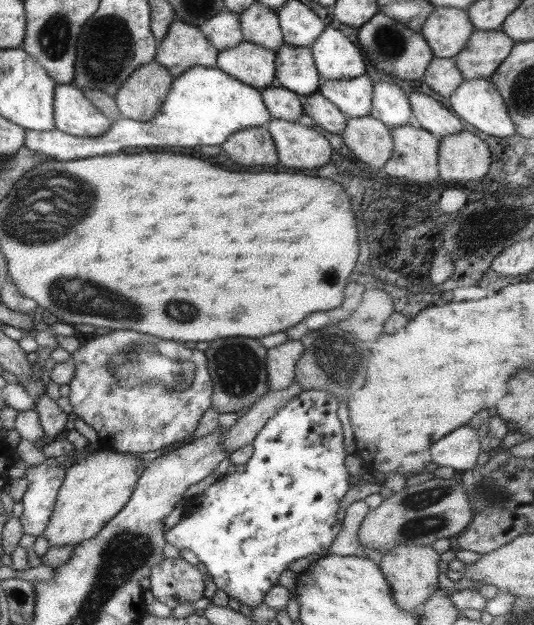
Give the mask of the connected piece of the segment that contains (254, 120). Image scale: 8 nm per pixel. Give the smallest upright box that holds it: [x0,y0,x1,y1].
[23,65,271,161]

